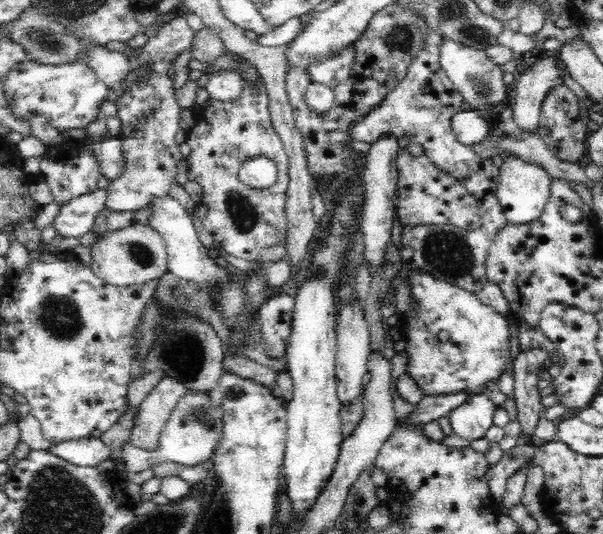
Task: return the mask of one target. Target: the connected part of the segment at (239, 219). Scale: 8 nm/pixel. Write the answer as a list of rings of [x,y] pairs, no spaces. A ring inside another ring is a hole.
[[[226,49],[222,57],[207,62],[203,70],[210,76],[221,69],[239,72],[245,80],[244,91],[236,101],[212,101],[208,108],[197,112],[196,117],[209,123],[211,129],[195,129],[192,125],[189,137],[186,137],[187,145],[191,147],[189,155],[184,157],[189,166],[186,173],[189,181],[195,181],[202,187],[197,212],[216,245],[222,247],[225,253],[245,261],[274,263],[287,257],[285,205],[290,181],[290,158],[270,118],[266,85],[255,85],[265,84],[261,74],[251,63],[249,66],[237,66],[237,59],[239,56]],[[259,156],[271,159],[278,170],[276,184],[265,190],[246,186],[238,177],[241,167]]]

